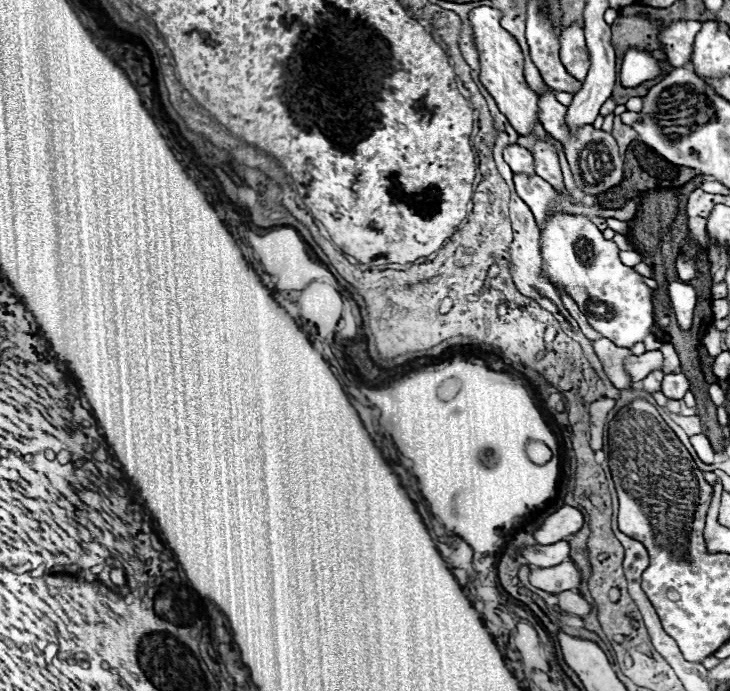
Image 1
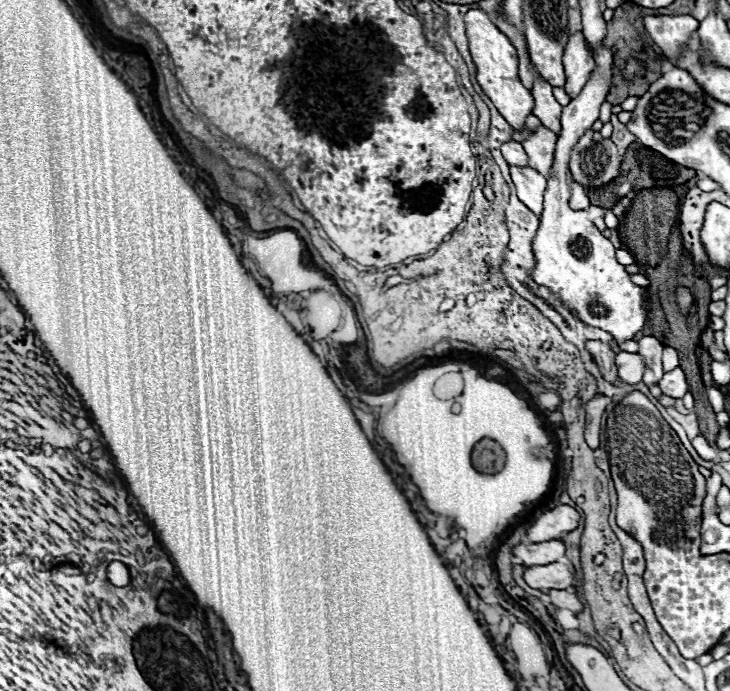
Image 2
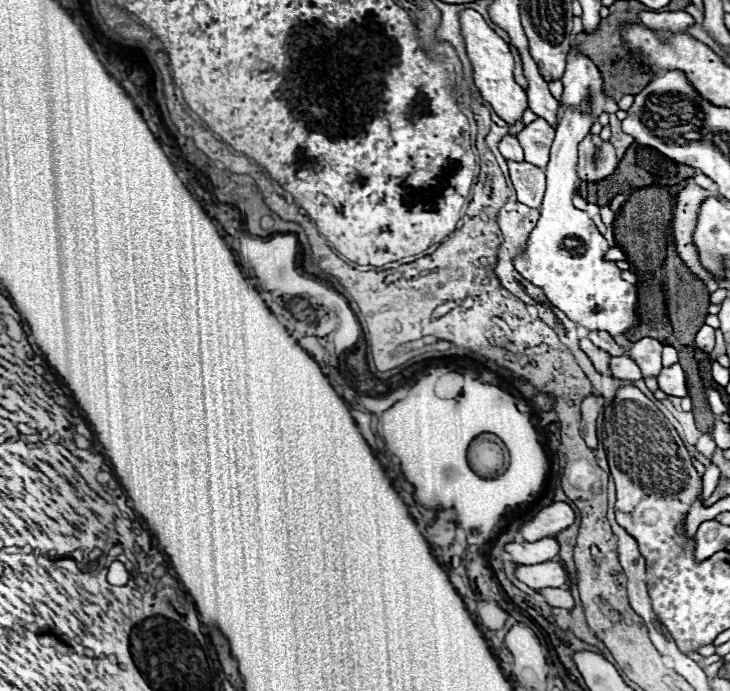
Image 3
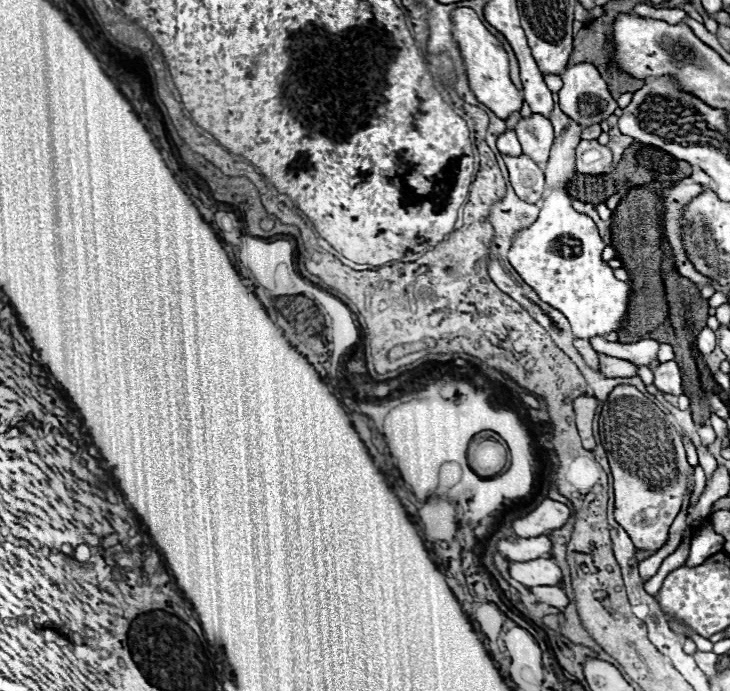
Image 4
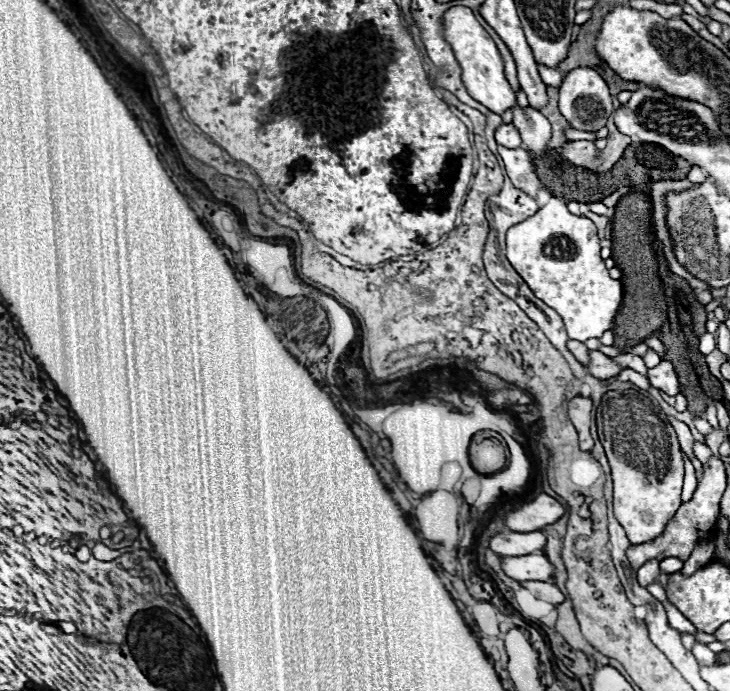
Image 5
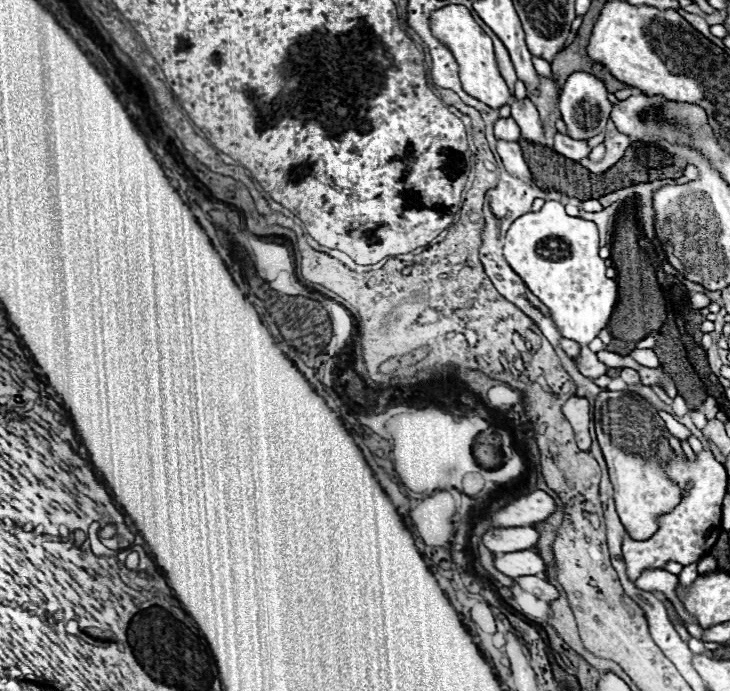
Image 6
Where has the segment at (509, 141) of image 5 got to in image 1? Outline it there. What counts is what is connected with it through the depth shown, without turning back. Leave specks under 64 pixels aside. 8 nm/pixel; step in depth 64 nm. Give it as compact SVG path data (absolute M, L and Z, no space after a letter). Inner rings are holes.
M510 144L510 146L504 148L504 160L512 168L512 172L524 172L524 174L532 174L534 172L532 154L526 148L518 146L518 144Z

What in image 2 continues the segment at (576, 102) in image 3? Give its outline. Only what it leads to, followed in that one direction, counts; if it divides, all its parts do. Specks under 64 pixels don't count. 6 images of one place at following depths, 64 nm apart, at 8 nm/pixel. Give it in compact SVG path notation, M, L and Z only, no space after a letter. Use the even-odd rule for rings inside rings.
M576 32L570 36L568 46L564 50L564 68L566 68L564 90L574 100L590 80L592 72L596 70L596 62L592 54L586 50L582 32Z

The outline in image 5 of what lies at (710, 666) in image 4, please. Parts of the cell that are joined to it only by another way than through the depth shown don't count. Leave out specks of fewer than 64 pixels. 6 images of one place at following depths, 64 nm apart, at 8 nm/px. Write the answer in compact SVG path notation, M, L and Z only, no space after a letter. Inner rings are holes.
M694 642L694 646L692 646L692 654L696 656L696 660L700 662L700 664L714 664L714 652L706 646L706 644L700 644L700 642Z

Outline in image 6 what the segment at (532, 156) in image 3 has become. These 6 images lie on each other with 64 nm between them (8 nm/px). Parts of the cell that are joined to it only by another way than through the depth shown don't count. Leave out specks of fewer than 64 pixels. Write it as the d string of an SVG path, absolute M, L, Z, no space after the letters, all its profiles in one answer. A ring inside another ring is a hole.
M524 98L524 100L512 100L510 102L512 106L512 118L518 122L520 126L520 132L522 132L522 138L530 140L530 142L538 142L540 136L544 136L544 130L542 130L542 120L538 116L538 110L536 106L532 104L530 98Z

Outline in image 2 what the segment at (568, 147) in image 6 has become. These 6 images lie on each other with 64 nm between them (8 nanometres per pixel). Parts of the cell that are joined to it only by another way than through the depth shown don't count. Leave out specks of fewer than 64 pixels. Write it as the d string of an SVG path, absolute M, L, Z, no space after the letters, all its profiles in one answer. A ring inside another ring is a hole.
M588 130L572 152L570 170L574 174L574 180L586 188L608 184L608 180L614 180L620 170L616 146L612 140L604 140L600 132Z

